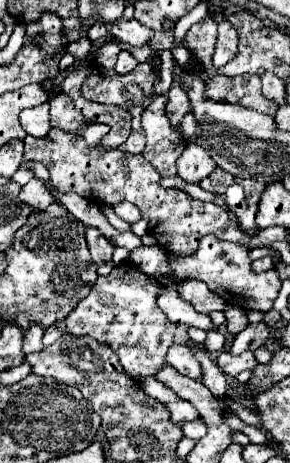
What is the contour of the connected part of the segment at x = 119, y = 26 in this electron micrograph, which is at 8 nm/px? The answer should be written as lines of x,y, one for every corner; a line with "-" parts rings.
120,18
120,20
114,22
114,32
112,34
124,44
140,48
140,46
150,42
150,38
154,36
154,30
144,26
144,24
140,24
136,18
132,18
132,20

